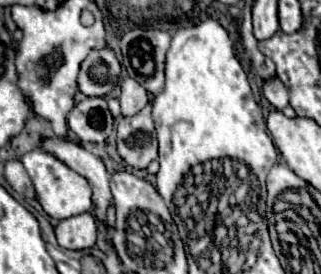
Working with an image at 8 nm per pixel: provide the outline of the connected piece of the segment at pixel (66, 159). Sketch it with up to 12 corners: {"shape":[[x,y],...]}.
{"shape":[[67,139],[43,149],[89,181],[93,213],[107,227],[109,173],[91,151]]}

